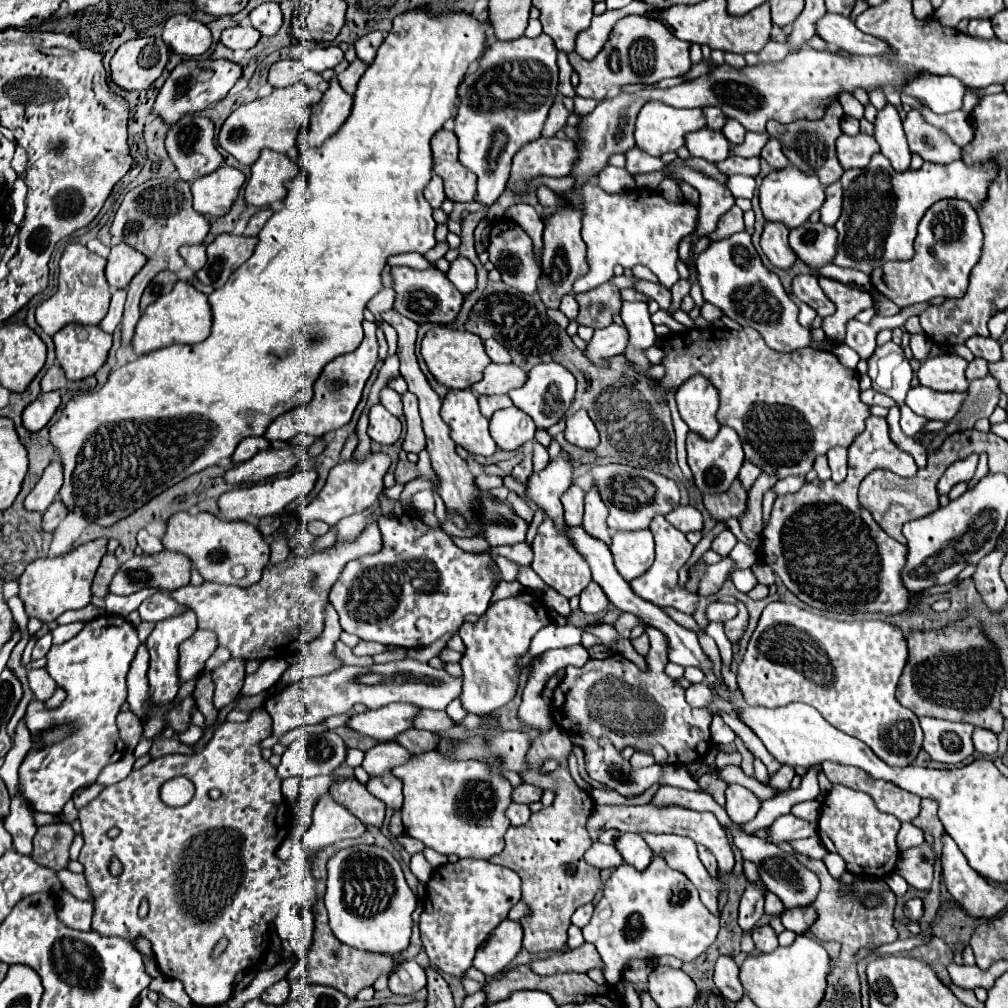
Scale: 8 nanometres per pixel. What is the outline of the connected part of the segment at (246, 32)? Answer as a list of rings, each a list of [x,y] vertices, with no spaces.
[[[234,26],[234,28],[226,28],[222,30],[220,42],[230,48],[230,50],[248,50],[252,46],[256,46],[260,38],[260,32],[256,32],[254,28],[244,28],[244,26]]]

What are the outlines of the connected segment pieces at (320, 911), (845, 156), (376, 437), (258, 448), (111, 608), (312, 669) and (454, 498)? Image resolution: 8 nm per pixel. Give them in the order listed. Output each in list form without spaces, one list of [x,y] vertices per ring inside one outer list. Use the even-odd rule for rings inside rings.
[[[318,898],[314,904],[314,938],[312,938],[312,946],[306,954],[308,960],[308,976],[312,984],[324,984],[324,986],[332,986],[340,992],[344,992],[350,1000],[356,998],[356,994],[366,988],[372,986],[376,982],[376,978],[380,974],[390,974],[396,966],[396,962],[400,960],[413,960],[418,954],[418,950],[422,948],[419,927],[416,923],[412,927],[412,937],[408,950],[400,953],[400,956],[372,956],[370,952],[356,952],[356,948],[348,948],[346,944],[340,944],[340,940],[336,940],[332,936],[332,930],[328,928],[328,914],[324,908],[324,900]]]
[[[842,134],[836,140],[836,152],[838,152],[838,160],[842,164],[844,170],[850,168],[864,168],[872,154],[876,154],[880,148],[874,140],[874,136],[868,134],[858,134],[858,136],[846,136]]]
[[[382,404],[372,406],[368,434],[374,442],[394,444],[400,438],[400,432],[402,432],[402,424],[394,414],[390,414]]]
[[[244,438],[238,448],[234,450],[232,454],[232,460],[238,464],[238,462],[246,462],[248,458],[252,458],[254,454],[262,452],[262,450],[268,450],[270,448],[270,442],[266,442],[264,438]]]
[[[142,588],[142,590],[134,592],[134,594],[130,594],[130,596],[114,596],[114,594],[108,594],[104,598],[106,612],[116,614],[116,616],[128,616],[130,612],[138,610],[140,604],[146,598],[150,598],[152,594],[156,594],[156,592],[162,592],[162,590],[160,588]]]
[[[328,604],[326,608],[326,628],[320,636],[320,640],[314,640],[310,646],[308,646],[308,656],[298,662],[298,664],[292,664],[284,674],[282,674],[282,682],[284,684],[292,684],[296,680],[302,680],[306,676],[318,676],[318,674],[328,674],[336,668],[340,668],[342,664],[332,656],[332,650],[334,650],[334,644],[338,642],[338,636],[340,636],[342,628],[338,624],[338,614],[336,610]]]
[[[394,308],[382,312],[382,320],[388,322],[396,332],[398,332],[398,358],[400,358],[400,374],[402,378],[408,382],[408,390],[412,390],[418,400],[420,400],[420,416],[422,416],[422,426],[424,426],[424,432],[426,432],[426,440],[428,440],[428,454],[430,454],[430,460],[432,460],[432,466],[436,468],[436,474],[440,476],[440,496],[446,504],[446,508],[450,512],[462,512],[468,520],[472,520],[474,516],[474,510],[478,506],[476,500],[480,500],[484,494],[474,488],[474,476],[466,464],[466,460],[462,460],[456,450],[454,450],[454,442],[450,438],[450,428],[448,424],[440,418],[440,404],[442,400],[438,398],[438,394],[430,388],[426,376],[420,372],[420,366],[418,366],[418,360],[416,360],[416,354],[414,354],[414,344],[416,344],[416,330],[418,330],[418,324],[406,316],[400,316]]]

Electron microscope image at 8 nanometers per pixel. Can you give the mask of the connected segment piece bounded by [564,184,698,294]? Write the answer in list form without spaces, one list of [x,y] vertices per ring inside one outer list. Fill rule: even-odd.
[[[586,184],[580,190],[568,190],[564,194],[572,204],[584,204],[582,218],[582,240],[588,246],[590,272],[576,280],[574,294],[588,292],[612,278],[612,268],[620,264],[622,268],[632,268],[636,264],[648,266],[660,280],[662,286],[672,288],[678,282],[678,242],[690,234],[696,226],[698,206],[690,202],[672,204],[666,202],[656,190],[632,190],[622,194],[606,194],[596,184]]]

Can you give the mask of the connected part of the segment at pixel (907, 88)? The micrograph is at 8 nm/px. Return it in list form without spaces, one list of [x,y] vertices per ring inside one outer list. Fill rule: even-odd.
[[[912,76],[902,88],[902,94],[914,96],[924,102],[932,112],[946,114],[952,110],[960,110],[966,86],[960,84],[954,76]]]

